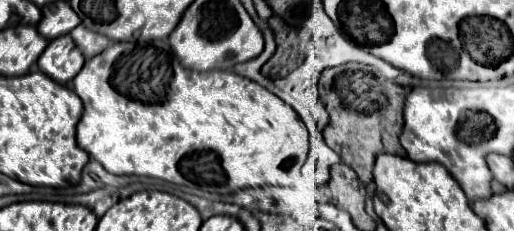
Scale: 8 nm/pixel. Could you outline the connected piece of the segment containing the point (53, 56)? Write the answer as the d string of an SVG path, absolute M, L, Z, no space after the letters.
M61 35L61 39L53 39L37 61L39 69L57 83L71 81L81 71L83 63L85 59L79 47L73 43L71 35Z

